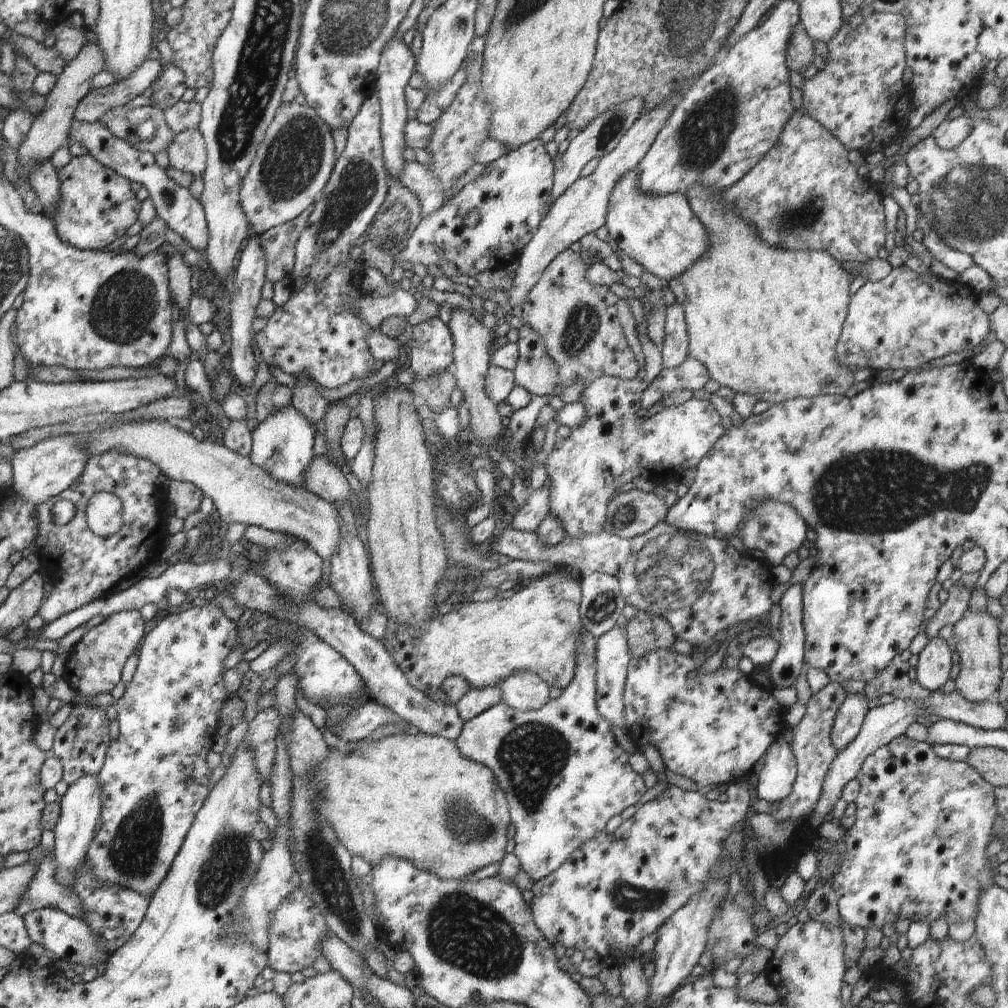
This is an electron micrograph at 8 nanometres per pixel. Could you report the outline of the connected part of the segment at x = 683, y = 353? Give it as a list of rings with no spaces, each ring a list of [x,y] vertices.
[[[674,303],[665,312],[665,335],[660,352],[663,368],[674,368],[682,364],[688,354],[689,336],[682,306]]]

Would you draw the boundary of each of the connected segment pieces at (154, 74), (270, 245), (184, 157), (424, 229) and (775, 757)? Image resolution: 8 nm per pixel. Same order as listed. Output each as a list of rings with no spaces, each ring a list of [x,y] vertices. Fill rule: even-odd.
[[[156,54],[148,56],[128,78],[105,87],[92,88],[78,103],[73,115],[85,123],[98,121],[110,109],[122,107],[136,96],[147,94],[163,69],[164,66]]]
[[[310,205],[294,220],[269,228],[259,235],[267,263],[265,279],[268,282],[278,282],[288,277],[295,265],[295,244],[300,233],[308,226],[313,205]]]
[[[196,127],[175,134],[167,150],[172,168],[190,172],[194,179],[204,174],[207,148],[202,133]]]
[[[539,138],[508,151],[487,164],[484,172],[475,181],[466,184],[452,200],[446,200],[436,212],[424,217],[395,258],[425,267],[430,264],[438,265],[439,260],[448,260],[457,268],[462,278],[474,280],[478,273],[506,268],[519,258],[549,211],[554,171],[553,160]],[[474,208],[478,211],[479,221],[476,226],[468,227],[464,225],[464,218]]]
[[[782,732],[765,752],[764,767],[757,775],[757,798],[769,802],[783,801],[793,789],[797,777],[797,760],[784,741]]]

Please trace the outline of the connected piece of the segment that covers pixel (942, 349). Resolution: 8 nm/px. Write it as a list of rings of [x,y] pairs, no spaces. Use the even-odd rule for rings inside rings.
[[[906,265],[895,267],[885,278],[868,281],[850,297],[848,312],[835,348],[835,358],[853,373],[864,368],[875,370],[875,373],[897,368],[912,371],[946,354],[956,354],[967,348],[982,348],[982,341],[990,334],[991,324],[989,315],[984,313],[978,303],[979,297],[959,280],[945,281],[931,270],[919,274]]]

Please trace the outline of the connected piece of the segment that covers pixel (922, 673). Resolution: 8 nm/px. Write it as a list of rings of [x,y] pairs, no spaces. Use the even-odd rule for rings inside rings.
[[[940,636],[930,639],[919,652],[916,682],[931,693],[936,692],[950,678],[955,654]]]

